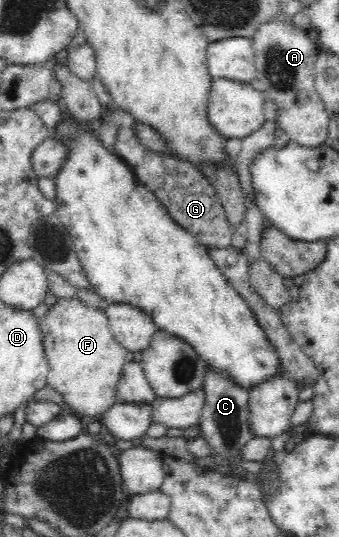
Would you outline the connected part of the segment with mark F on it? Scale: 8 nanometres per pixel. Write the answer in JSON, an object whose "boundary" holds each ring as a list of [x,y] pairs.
{"boundary":[[[59,298],[58,303],[41,318],[39,325],[50,366],[46,384],[60,393],[61,404],[68,412],[83,422],[101,417],[117,402],[115,392],[128,351],[112,336],[103,309],[97,311],[85,307],[77,298]]]}

